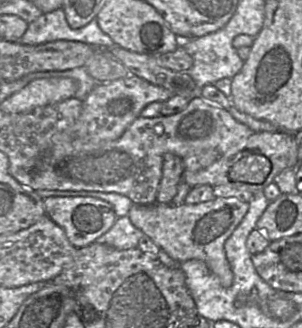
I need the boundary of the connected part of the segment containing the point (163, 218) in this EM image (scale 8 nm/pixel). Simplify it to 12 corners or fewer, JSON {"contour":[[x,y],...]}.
{"contour":[[249,203],[133,204],[128,217],[171,259],[203,261],[224,288],[224,244]]}

